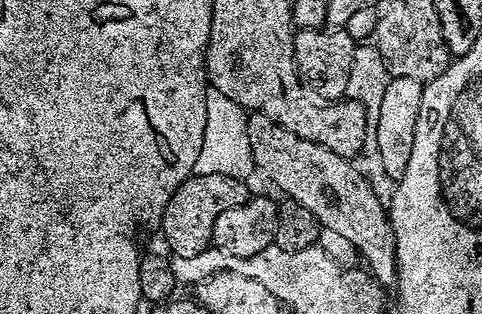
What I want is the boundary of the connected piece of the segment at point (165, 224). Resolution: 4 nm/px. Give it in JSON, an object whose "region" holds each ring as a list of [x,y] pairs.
{"region":[[[215,172],[190,175],[183,181],[183,185],[179,185],[179,189],[175,189],[175,193],[171,193],[171,201],[167,201],[161,214],[159,230],[166,245],[181,259],[193,259],[205,250],[210,250],[215,217],[219,217],[219,213],[226,209],[235,209],[235,205],[241,205],[251,198],[251,191],[245,186],[246,180]]]}

